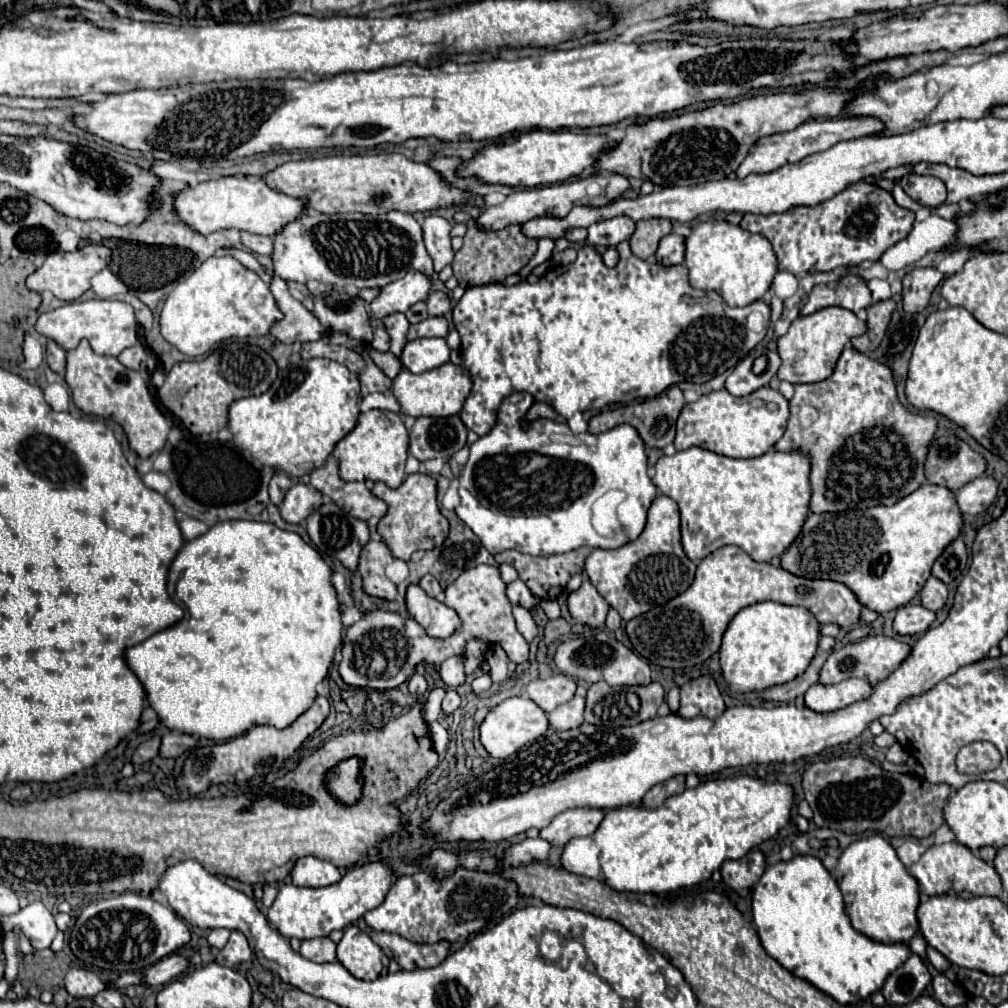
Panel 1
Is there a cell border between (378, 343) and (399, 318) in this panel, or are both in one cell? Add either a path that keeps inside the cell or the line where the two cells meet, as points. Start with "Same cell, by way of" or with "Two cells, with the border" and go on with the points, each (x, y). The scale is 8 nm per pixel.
Two cells, with the border (380, 325), (384, 326), (384, 328), (387, 330), (387, 333), (389, 334), (389, 351)

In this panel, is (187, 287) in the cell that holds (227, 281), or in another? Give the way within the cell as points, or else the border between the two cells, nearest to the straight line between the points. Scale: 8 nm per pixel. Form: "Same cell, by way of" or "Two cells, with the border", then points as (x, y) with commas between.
Same cell, by way of (226, 295), (206, 283)

